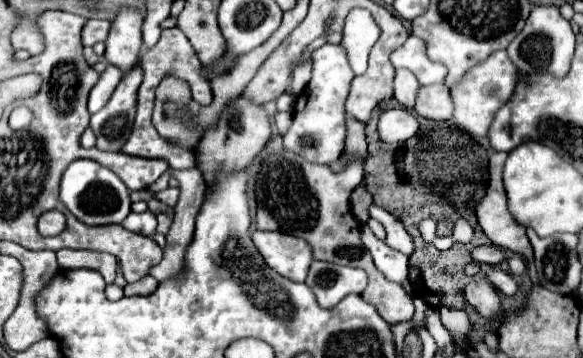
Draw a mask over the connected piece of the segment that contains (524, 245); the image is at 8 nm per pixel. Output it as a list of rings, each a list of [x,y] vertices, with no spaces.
[[[490,152],[490,182],[488,182],[488,188],[486,188],[486,194],[482,198],[482,202],[478,202],[476,206],[476,216],[478,216],[478,224],[480,228],[484,230],[484,234],[492,240],[492,244],[500,246],[500,248],[508,248],[512,252],[518,252],[526,258],[528,266],[530,266],[530,272],[532,272],[532,260],[534,260],[534,254],[532,254],[532,246],[530,246],[530,240],[526,236],[526,228],[520,226],[506,210],[506,194],[504,194],[504,186],[502,186],[502,166],[504,166],[504,160],[506,160],[506,154],[504,152]]]

